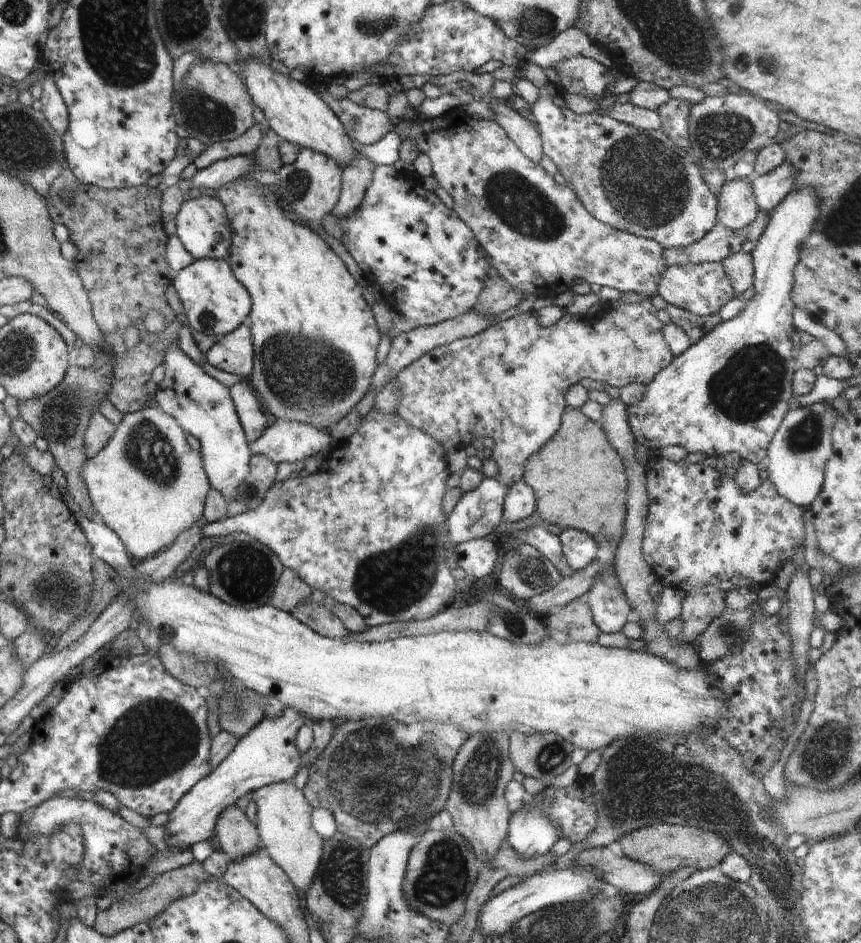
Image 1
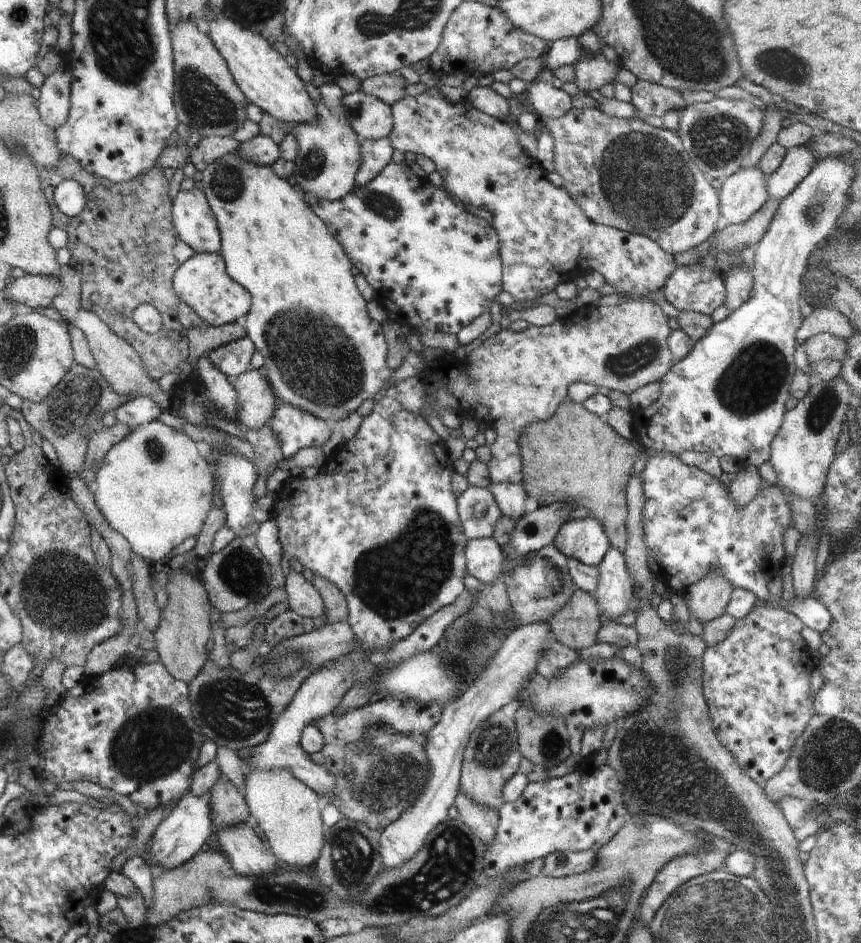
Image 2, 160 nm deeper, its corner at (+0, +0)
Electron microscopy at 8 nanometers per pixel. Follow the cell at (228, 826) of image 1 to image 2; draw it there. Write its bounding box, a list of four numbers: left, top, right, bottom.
[207,776,249,830]

